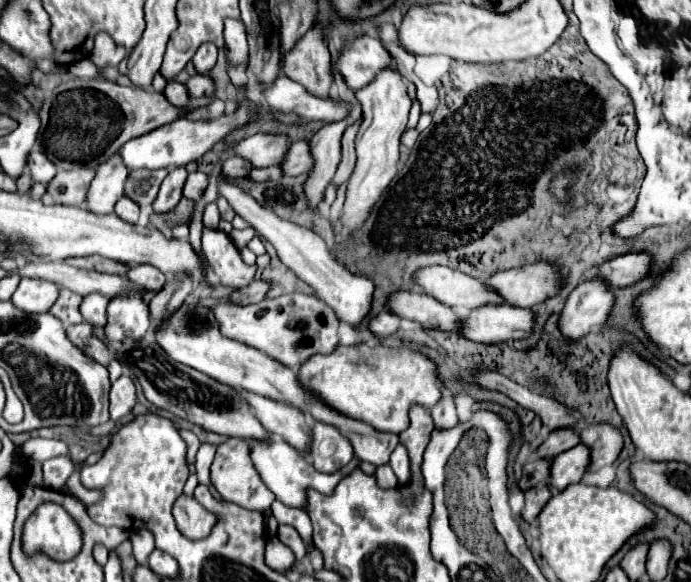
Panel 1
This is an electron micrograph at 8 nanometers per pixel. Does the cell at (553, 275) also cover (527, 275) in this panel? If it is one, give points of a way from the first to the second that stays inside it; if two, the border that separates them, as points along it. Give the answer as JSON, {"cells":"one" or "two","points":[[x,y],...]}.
{"cells":"one","points":[[540,272]]}

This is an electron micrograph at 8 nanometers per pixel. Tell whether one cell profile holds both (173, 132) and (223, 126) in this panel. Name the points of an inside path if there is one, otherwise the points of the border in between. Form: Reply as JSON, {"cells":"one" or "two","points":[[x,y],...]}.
{"cells":"one","points":[[198,145]]}

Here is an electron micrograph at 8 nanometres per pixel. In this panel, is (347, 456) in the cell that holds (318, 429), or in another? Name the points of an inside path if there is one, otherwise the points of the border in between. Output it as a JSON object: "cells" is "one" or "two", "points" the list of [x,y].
{"cells":"one","points":[[344,448]]}

